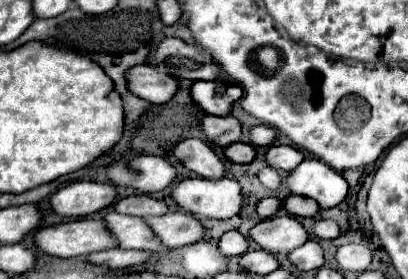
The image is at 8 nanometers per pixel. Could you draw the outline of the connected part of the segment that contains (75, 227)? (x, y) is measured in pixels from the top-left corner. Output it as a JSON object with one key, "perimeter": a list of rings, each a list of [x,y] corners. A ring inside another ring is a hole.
{"perimeter":[[[86,217],[42,227],[36,231],[34,241],[38,251],[56,257],[82,257],[96,251],[114,249],[118,245],[102,217]]]}

